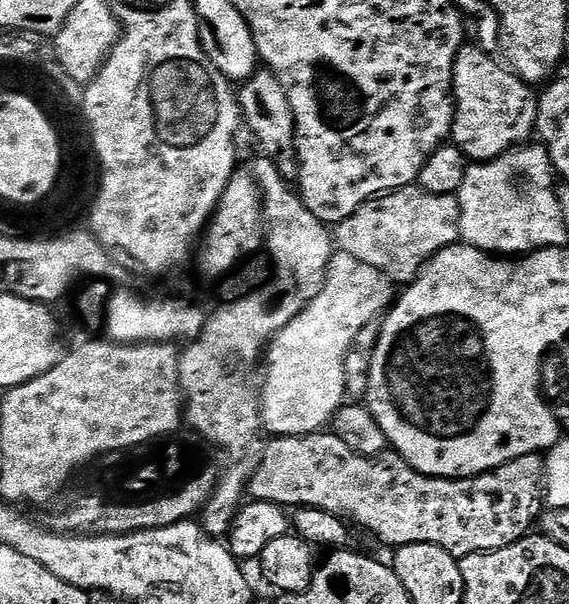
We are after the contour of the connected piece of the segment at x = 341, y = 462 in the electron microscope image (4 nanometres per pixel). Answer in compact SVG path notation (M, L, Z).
M318 432L316 434L300 434L299 436L273 436L268 439L265 451L261 454L261 467L252 471L251 481L248 483L248 493L258 502L273 502L282 508L301 508L310 506L319 508L323 512L344 516L350 523L358 522L365 530L370 530L381 542L386 542L390 548L406 546L407 544L435 544L458 560L471 556L472 554L486 554L499 548L507 548L513 542L519 541L530 533L529 530L538 525L539 519L543 513L543 495L545 492L545 458L539 454L528 454L519 456L499 468L489 470L486 474L479 474L475 478L429 478L425 474L420 474L412 464L406 462L400 454L396 452L386 452L377 454L373 458L359 456L339 440L339 436L332 432Z

